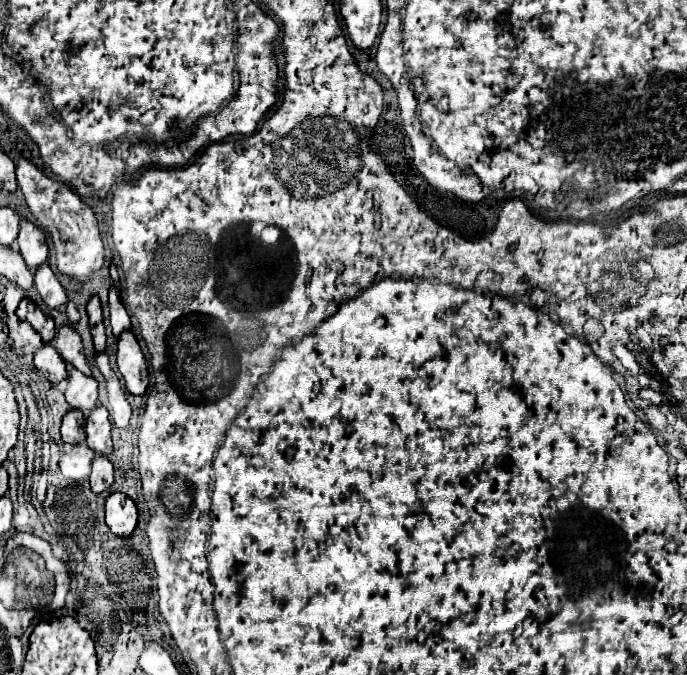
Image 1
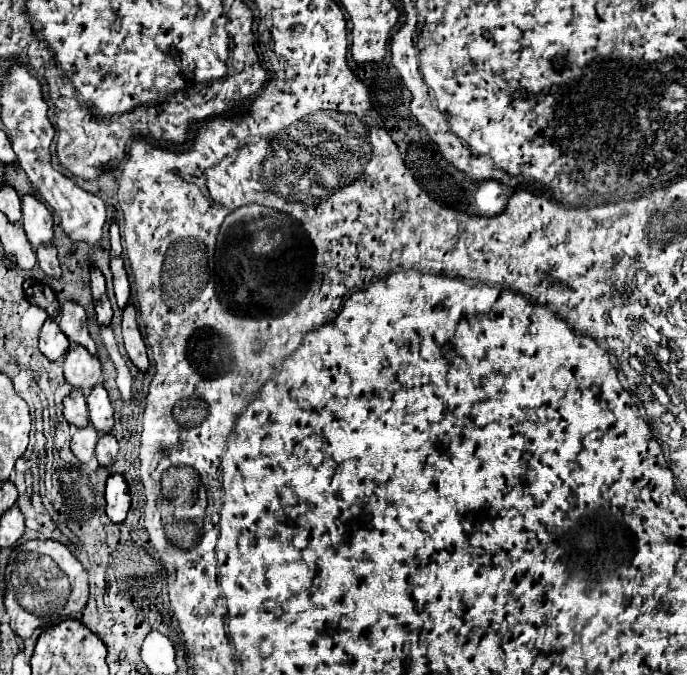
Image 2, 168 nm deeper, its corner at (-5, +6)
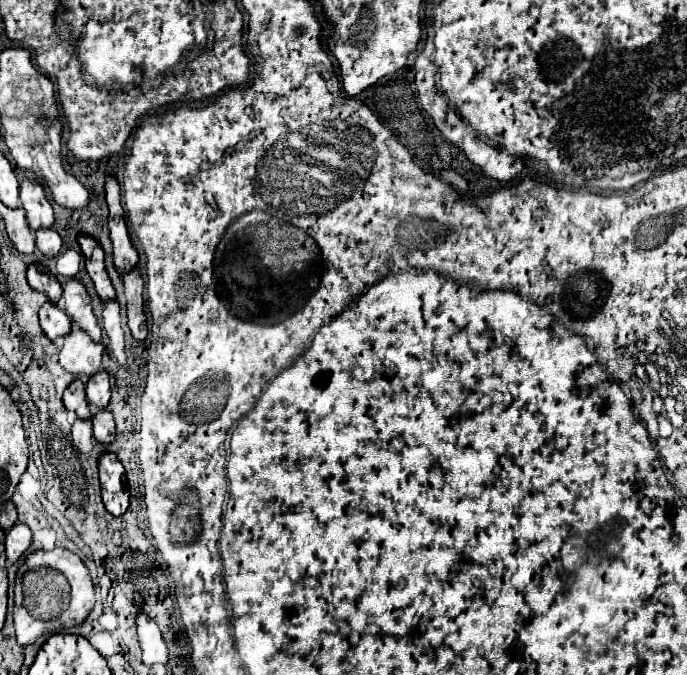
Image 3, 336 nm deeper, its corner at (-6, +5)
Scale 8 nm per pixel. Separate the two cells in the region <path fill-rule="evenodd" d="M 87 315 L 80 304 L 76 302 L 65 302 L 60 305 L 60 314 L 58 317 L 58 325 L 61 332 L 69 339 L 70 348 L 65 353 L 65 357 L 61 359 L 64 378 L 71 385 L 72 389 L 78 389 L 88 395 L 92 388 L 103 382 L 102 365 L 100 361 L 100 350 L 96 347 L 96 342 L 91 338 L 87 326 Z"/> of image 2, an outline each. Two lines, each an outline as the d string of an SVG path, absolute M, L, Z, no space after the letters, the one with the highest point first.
M68 301L60 305L58 325L61 327L61 332L73 345L81 346L89 354L99 355L100 350L90 336L87 322L87 315L80 304Z
M70 343L70 348L61 359L64 378L72 389L88 395L92 388L103 382L102 365L99 355L89 354L81 346Z

